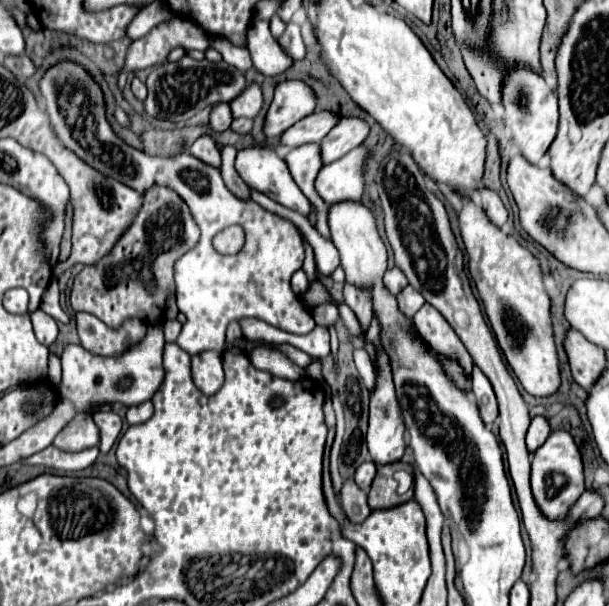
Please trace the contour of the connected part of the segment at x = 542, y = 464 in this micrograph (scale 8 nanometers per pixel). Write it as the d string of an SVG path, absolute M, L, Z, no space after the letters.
M552 431L546 443L532 457L532 495L538 509L542 509L542 515L548 519L564 521L568 519L570 507L584 491L584 465L578 445L568 431Z

